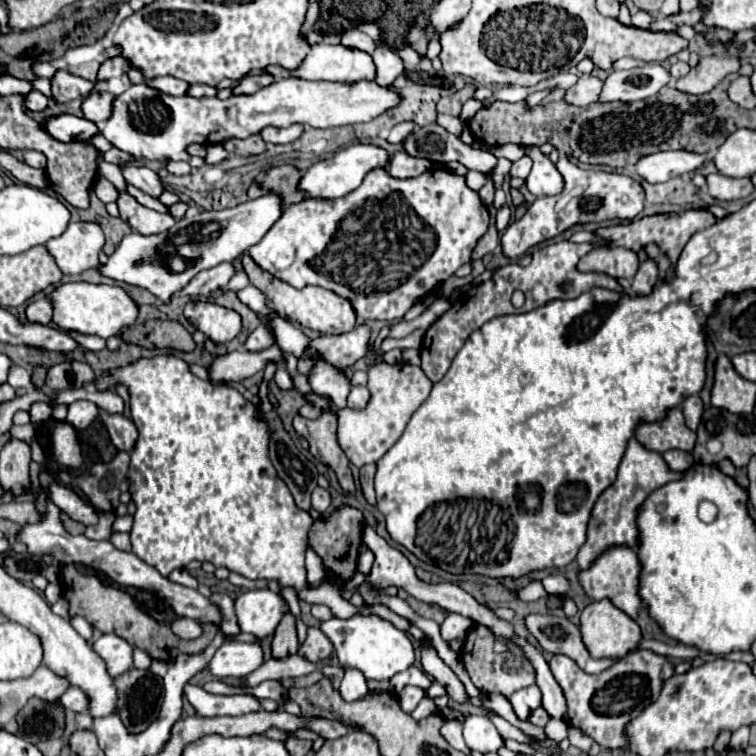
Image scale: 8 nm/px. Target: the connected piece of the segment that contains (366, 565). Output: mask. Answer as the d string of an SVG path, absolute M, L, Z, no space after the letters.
M364 550L360 554L360 558L358 558L358 572L362 572L362 574L368 576L370 570L372 570L372 564L374 564L374 554L370 550Z

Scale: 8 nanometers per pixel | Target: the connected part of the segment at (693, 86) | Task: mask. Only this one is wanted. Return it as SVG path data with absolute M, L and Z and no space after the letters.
M730 56L700 58L698 66L676 82L676 88L688 94L706 94L730 72L736 72L736 66L730 66Z

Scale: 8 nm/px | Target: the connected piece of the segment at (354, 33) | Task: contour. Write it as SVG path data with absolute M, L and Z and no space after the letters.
M358 28L344 32L344 34L342 34L342 44L344 44L346 48L364 50L364 52L368 52L368 54L372 54L372 52L374 52L374 48L376 48L374 40L372 40L370 36L366 36L364 32L360 32Z

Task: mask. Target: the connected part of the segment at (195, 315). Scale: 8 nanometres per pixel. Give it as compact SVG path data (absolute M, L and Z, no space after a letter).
M188 302L184 308L184 316L196 330L204 332L216 344L234 340L242 330L242 318L238 312L212 302Z

